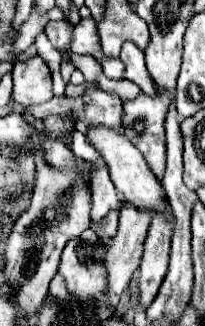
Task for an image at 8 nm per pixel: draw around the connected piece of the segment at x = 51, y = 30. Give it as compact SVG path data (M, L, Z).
M48 22L45 33L55 49L67 49L73 40L73 24L63 22Z

